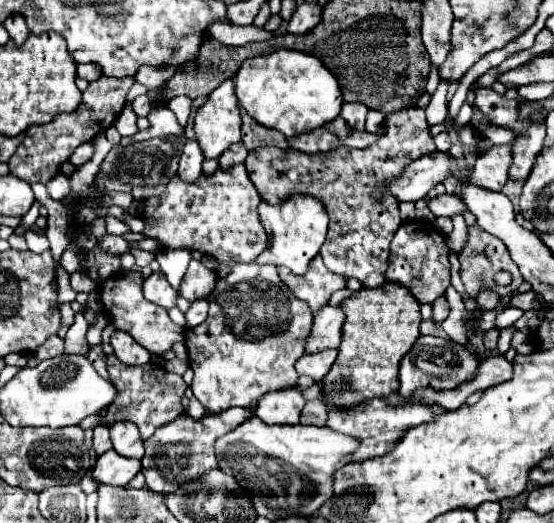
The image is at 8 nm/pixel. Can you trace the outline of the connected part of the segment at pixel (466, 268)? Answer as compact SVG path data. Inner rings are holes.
M480 225L468 227L468 243L462 247L458 259L460 259L460 265L462 265L462 267L460 267L460 277L462 277L462 283L464 283L464 287L466 287L466 295L468 295L470 299L476 299L478 293L480 293L484 287L492 289L492 291L498 293L498 295L510 295L510 293L516 291L516 289L520 287L520 283L524 281L524 277L520 275L518 267L516 267L516 263L510 259L510 253L508 253L506 245L504 245L498 237L486 233ZM502 269L506 269L506 271L512 273L512 283L510 283L508 287L498 287L498 285L494 283L494 273L496 273L496 271L502 271Z

